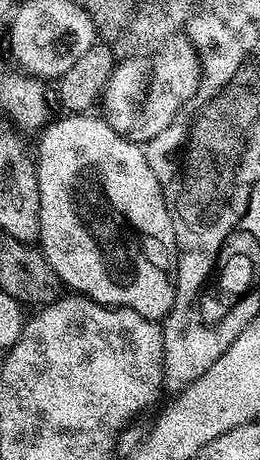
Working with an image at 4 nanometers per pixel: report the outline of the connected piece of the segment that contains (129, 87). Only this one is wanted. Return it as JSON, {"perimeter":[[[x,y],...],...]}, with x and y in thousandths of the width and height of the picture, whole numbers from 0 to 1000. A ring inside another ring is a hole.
{"perimeter":[[[731,80],[688,89],[688,98],[673,98],[673,89],[642,89],[642,98],[627,98],[581,130],[527,128],[446,141],[388,222],[392,243],[435,285],[512,309],[562,311],[619,293],[619,285],[635,285],[635,276],[650,276],[650,267],[704,243],[765,193],[773,170],[765,113],[719,107],[727,89]]]}

